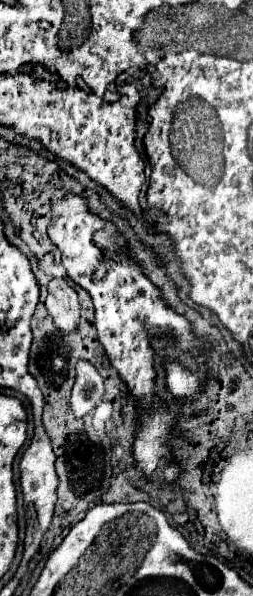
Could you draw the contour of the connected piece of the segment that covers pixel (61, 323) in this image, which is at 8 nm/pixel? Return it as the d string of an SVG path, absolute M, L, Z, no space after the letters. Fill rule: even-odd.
M51 279L47 291L49 293L45 299L45 307L55 327L61 333L77 331L81 319L81 303L75 289L65 279Z

